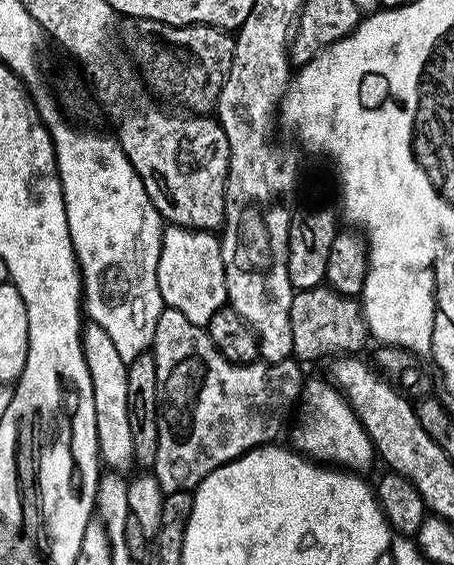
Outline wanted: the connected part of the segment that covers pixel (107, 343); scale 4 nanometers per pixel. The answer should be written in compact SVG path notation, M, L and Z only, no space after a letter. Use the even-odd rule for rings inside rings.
M86 323L84 328L82 329L82 337L81 337L81 344L84 348L84 359L87 361L87 368L88 372L91 374L91 384L92 384L92 400L95 402L95 412L96 412L96 434L97 434L97 446L98 446L98 455L102 460L102 463L114 473L130 473L130 469L134 469L136 462L134 460L134 445L132 443L131 437L131 428L130 424L132 422L132 418L129 415L129 409L127 408L127 370L128 365L126 362L120 359L119 352L116 351L115 344L111 341L111 336L108 336L107 332L100 328L99 325L95 325L93 323Z

